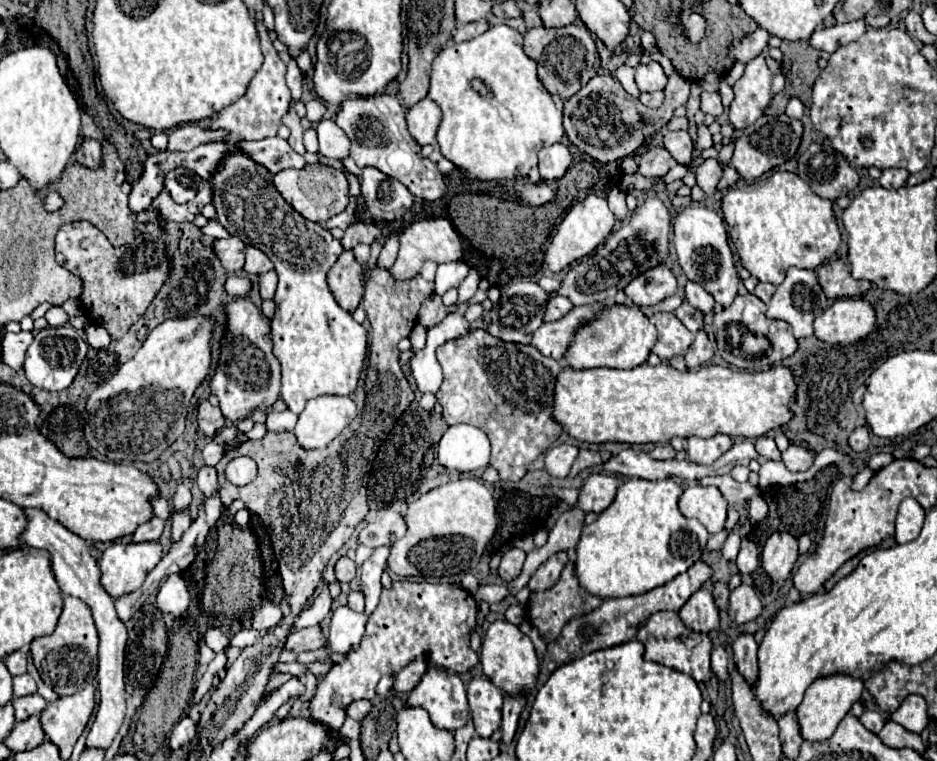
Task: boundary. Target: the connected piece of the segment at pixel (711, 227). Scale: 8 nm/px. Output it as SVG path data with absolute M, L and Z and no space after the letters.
M704 206L684 208L674 220L674 246L678 252L680 266L688 280L704 286L704 290L708 290L714 296L716 304L728 308L738 294L740 278L734 268L734 258L728 246L728 232L724 220L714 210L708 210Z

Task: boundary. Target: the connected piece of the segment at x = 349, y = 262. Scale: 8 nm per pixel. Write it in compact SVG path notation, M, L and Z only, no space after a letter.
M346 250L338 262L328 270L328 288L336 302L346 310L354 312L364 296L362 266L354 260L354 254Z

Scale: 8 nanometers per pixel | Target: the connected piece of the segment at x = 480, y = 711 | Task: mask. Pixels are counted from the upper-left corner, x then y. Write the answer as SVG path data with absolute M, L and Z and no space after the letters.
M472 678L468 684L468 702L476 732L490 738L502 722L502 692L488 678Z

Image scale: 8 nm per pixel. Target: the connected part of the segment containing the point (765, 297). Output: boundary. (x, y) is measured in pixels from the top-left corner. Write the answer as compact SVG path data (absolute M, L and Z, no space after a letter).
M760 282L760 284L756 286L756 290L754 290L754 294L756 294L764 304L770 302L770 298L772 298L774 292L776 292L776 286L774 286L774 284L764 284L764 282Z

